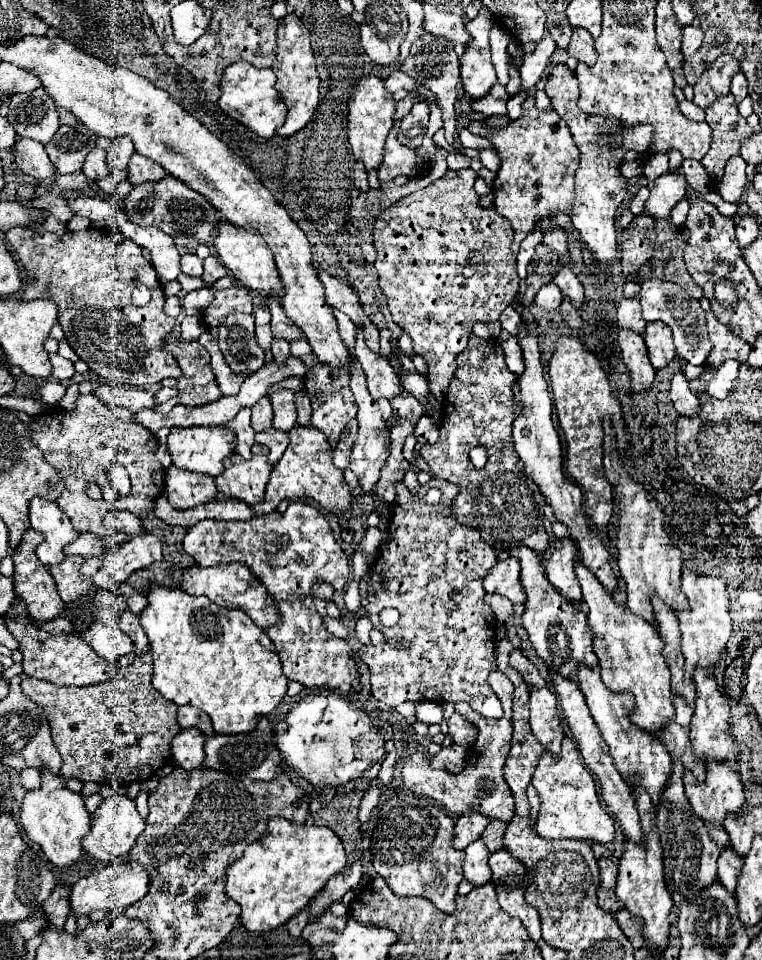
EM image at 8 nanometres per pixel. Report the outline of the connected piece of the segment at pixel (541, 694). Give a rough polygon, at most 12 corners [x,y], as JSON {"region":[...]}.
{"region":[[530,692],[530,726],[536,740],[560,756],[564,738],[556,694]]}

